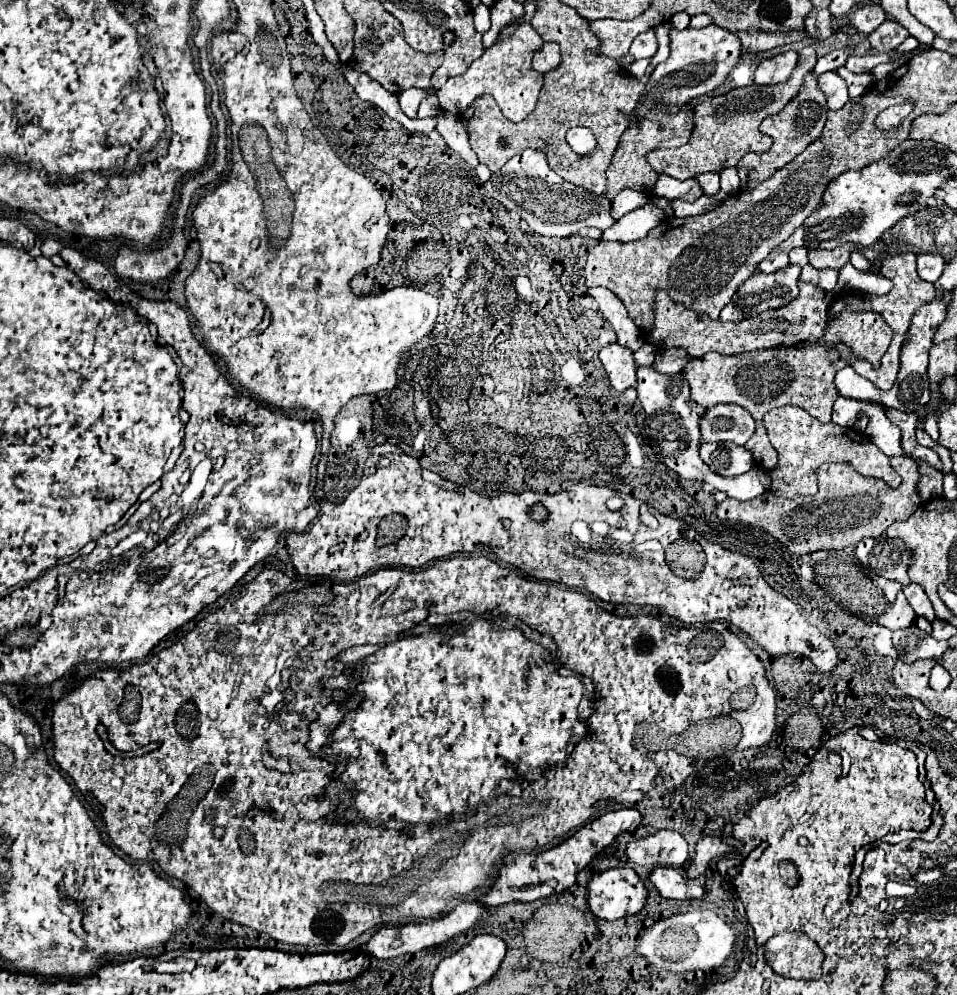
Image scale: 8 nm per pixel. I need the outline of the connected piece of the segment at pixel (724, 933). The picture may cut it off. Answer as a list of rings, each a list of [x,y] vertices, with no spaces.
[[[693,910],[655,922],[653,928],[647,930],[639,940],[637,952],[651,964],[669,972],[711,972],[727,960],[727,956],[733,952],[733,944],[735,932],[715,912]]]

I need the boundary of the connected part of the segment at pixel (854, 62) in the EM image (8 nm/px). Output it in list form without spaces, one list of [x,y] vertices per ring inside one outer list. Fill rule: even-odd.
[[[891,52],[891,54],[875,54],[875,55],[865,55],[865,56],[850,56],[845,64],[848,70],[855,73],[869,71],[870,67],[875,68],[881,62],[889,62],[897,56],[897,52]]]

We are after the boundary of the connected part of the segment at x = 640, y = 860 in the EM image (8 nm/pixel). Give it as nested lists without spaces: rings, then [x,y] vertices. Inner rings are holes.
[[[659,830],[653,836],[631,840],[625,848],[625,854],[637,866],[653,868],[681,868],[687,858],[687,840],[673,830]]]

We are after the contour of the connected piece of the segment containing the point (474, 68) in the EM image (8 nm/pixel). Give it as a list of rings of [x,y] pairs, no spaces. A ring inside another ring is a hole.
[[[521,22],[509,40],[503,40],[501,44],[493,44],[489,50],[483,52],[481,58],[477,58],[467,68],[465,74],[461,74],[457,78],[449,78],[445,82],[445,86],[437,90],[441,108],[455,112],[455,114],[463,114],[477,96],[491,94],[497,100],[505,118],[509,118],[513,122],[525,120],[533,112],[535,102],[539,98],[539,90],[543,86],[543,76],[531,68],[533,52],[539,50],[541,44],[543,44],[543,40],[535,32],[535,28],[529,22]]]

